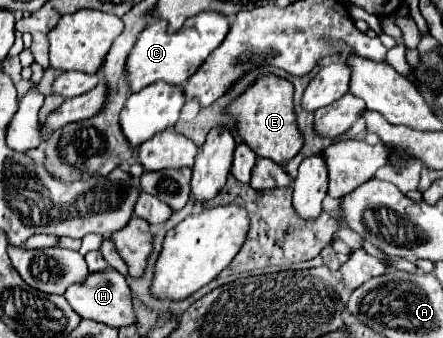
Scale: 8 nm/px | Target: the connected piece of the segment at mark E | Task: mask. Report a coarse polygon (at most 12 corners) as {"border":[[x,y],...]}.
{"border":[[263,75],[227,111],[257,153],[301,151],[293,85]]}

